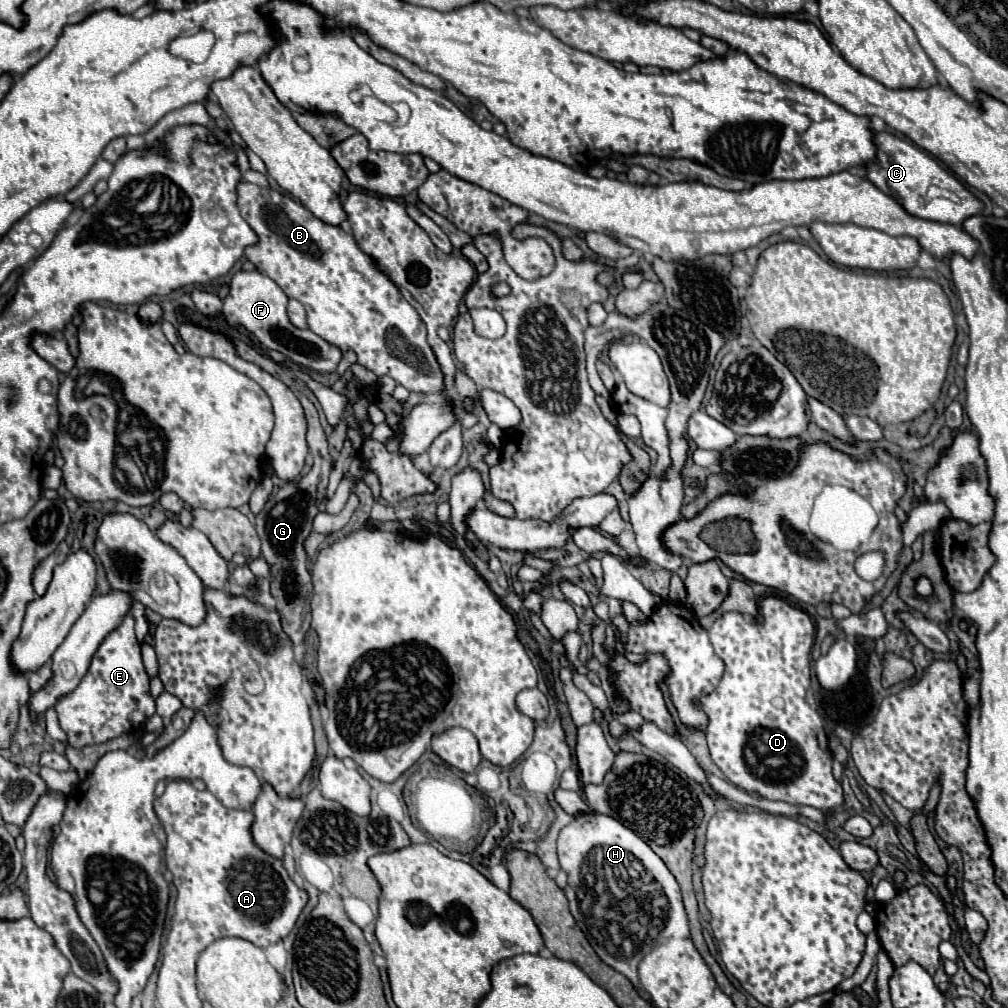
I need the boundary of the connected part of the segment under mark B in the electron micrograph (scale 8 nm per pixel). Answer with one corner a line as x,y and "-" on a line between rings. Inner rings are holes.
238,182
238,210
242,218
252,226
258,234
260,242
246,248
246,258
258,268
260,274
272,278
288,298
302,302
308,314
308,328
322,336
326,342
338,346
342,352
352,348
358,354
358,364
366,366
374,374
392,376
398,384
402,384
410,392
442,392
444,376
438,368
438,360
426,340
426,326
418,312
404,300
398,288
384,276
366,256
352,234
342,228
324,224
314,218
302,204
292,200
288,194
282,194
272,188
258,188
250,182

